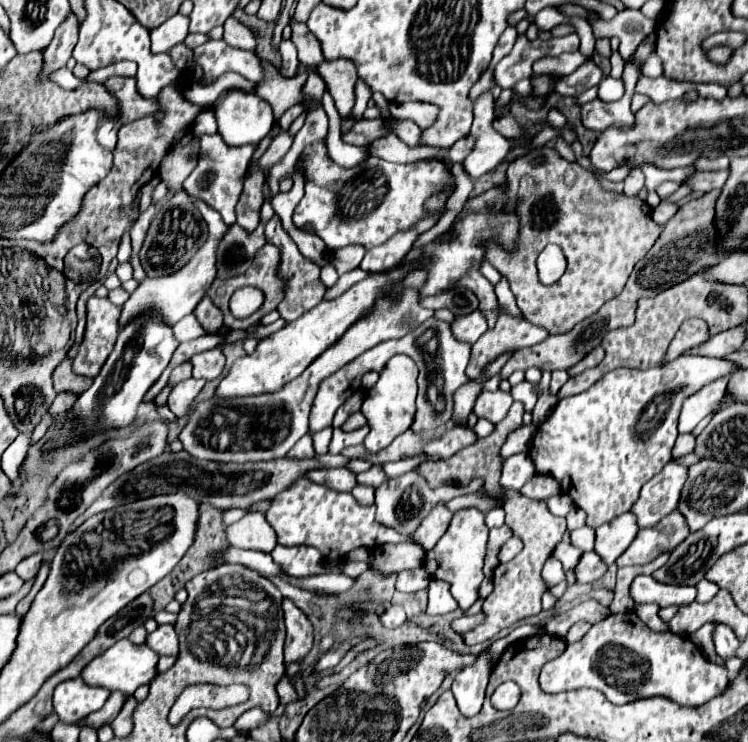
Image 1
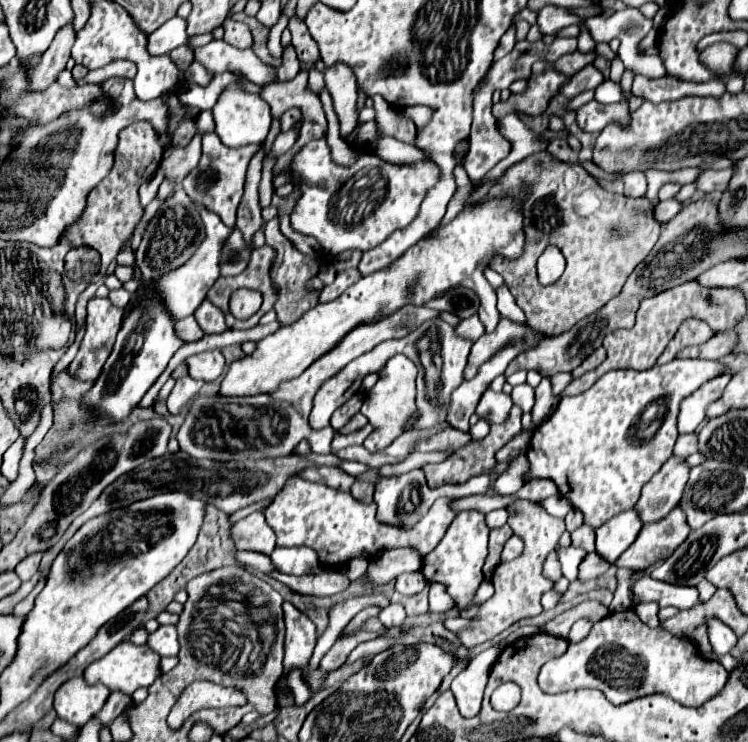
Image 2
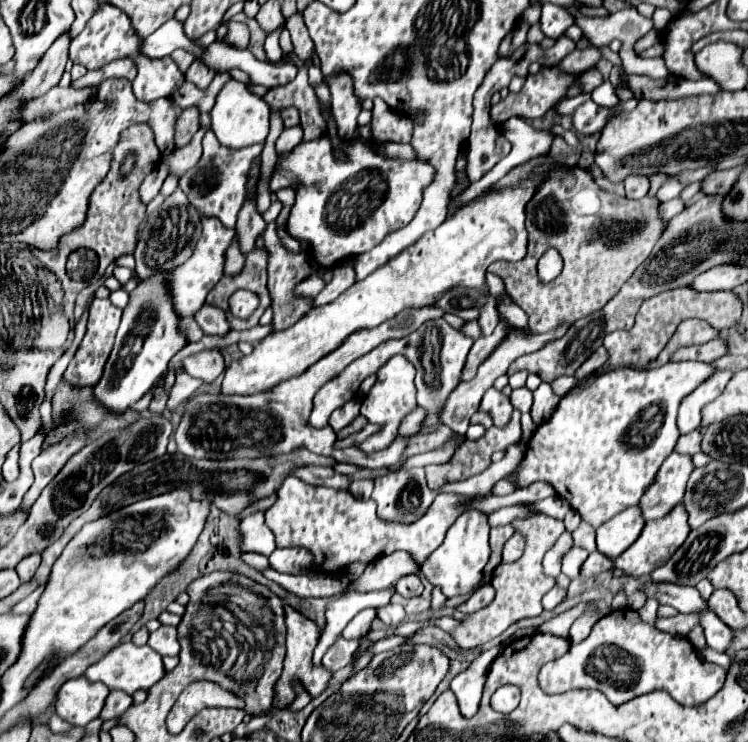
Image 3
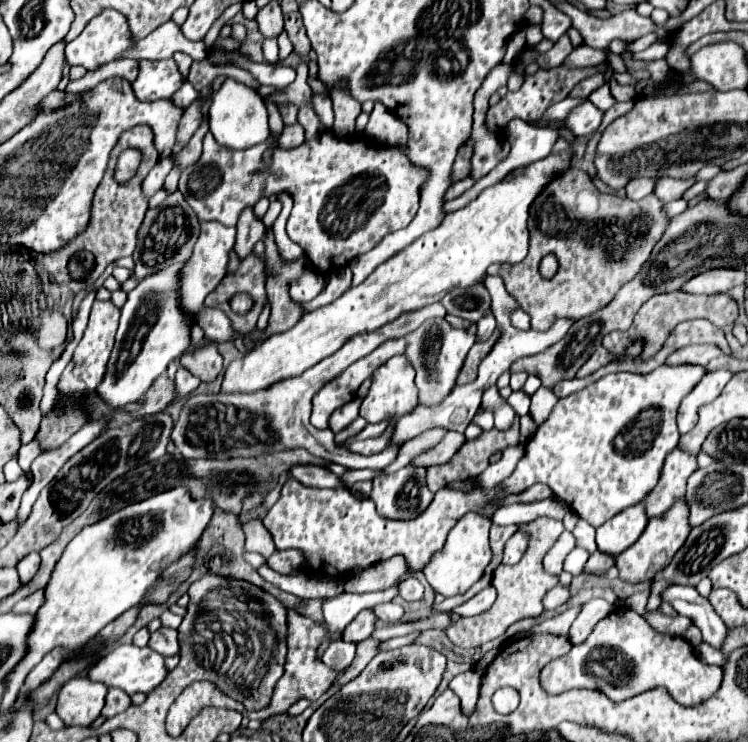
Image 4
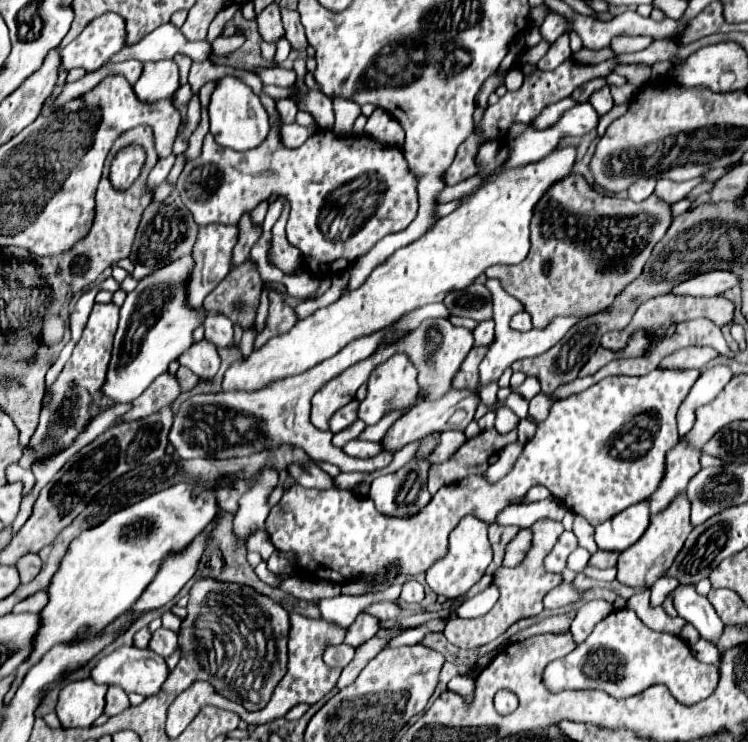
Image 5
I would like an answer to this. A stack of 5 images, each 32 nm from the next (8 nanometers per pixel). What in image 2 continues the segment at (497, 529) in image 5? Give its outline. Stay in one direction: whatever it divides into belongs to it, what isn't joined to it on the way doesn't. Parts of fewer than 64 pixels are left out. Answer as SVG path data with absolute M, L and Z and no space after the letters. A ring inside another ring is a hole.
M506 524L502 528L494 528L490 530L490 544L488 544L488 558L484 564L484 574L490 574L490 570L494 570L500 564L500 552L502 546L506 544L506 540L512 536L512 528Z

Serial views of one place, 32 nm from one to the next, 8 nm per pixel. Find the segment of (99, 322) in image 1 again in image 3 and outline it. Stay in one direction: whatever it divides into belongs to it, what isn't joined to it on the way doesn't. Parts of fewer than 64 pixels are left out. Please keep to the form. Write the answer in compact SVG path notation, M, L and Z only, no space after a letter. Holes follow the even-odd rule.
M94 298L90 302L90 308L88 308L88 330L86 330L86 336L72 360L72 364L68 364L66 372L64 372L64 378L70 382L70 384L90 384L94 386L100 376L102 376L102 368L110 356L110 350L112 350L112 344L114 344L114 336L116 336L116 330L118 330L118 324L120 324L120 318L122 318L122 310L120 308L114 308L114 304L110 304L110 300L100 300L100 298Z

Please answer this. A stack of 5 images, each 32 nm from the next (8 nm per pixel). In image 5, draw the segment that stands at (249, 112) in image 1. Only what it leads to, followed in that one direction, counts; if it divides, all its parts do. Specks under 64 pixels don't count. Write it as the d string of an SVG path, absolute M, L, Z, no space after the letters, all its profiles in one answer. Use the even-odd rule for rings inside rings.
M226 76L218 82L216 90L212 92L208 112L210 112L210 132L214 140L220 146L226 146L232 150L250 150L258 146L270 132L268 114L260 98L252 92L252 88L248 88L244 82L232 76Z

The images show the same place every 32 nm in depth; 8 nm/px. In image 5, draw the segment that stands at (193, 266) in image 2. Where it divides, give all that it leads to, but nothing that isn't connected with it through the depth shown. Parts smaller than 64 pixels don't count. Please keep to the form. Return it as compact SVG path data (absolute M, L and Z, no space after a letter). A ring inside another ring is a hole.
M208 224L202 226L198 232L198 240L194 244L194 268L190 270L190 276L186 280L186 302L190 308L202 308L204 298L220 284L220 280L230 272L232 262L232 248L238 238L238 226L226 226L226 224Z

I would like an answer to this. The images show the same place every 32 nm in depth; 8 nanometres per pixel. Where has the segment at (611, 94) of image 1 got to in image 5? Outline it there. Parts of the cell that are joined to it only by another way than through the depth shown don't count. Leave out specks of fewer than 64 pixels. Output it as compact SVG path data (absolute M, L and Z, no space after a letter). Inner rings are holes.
M604 86L604 88L600 88L598 92L594 92L594 94L590 96L590 104L596 108L596 112L600 112L600 116L606 114L606 112L614 106L614 100L612 100L612 96L610 96L610 88Z

